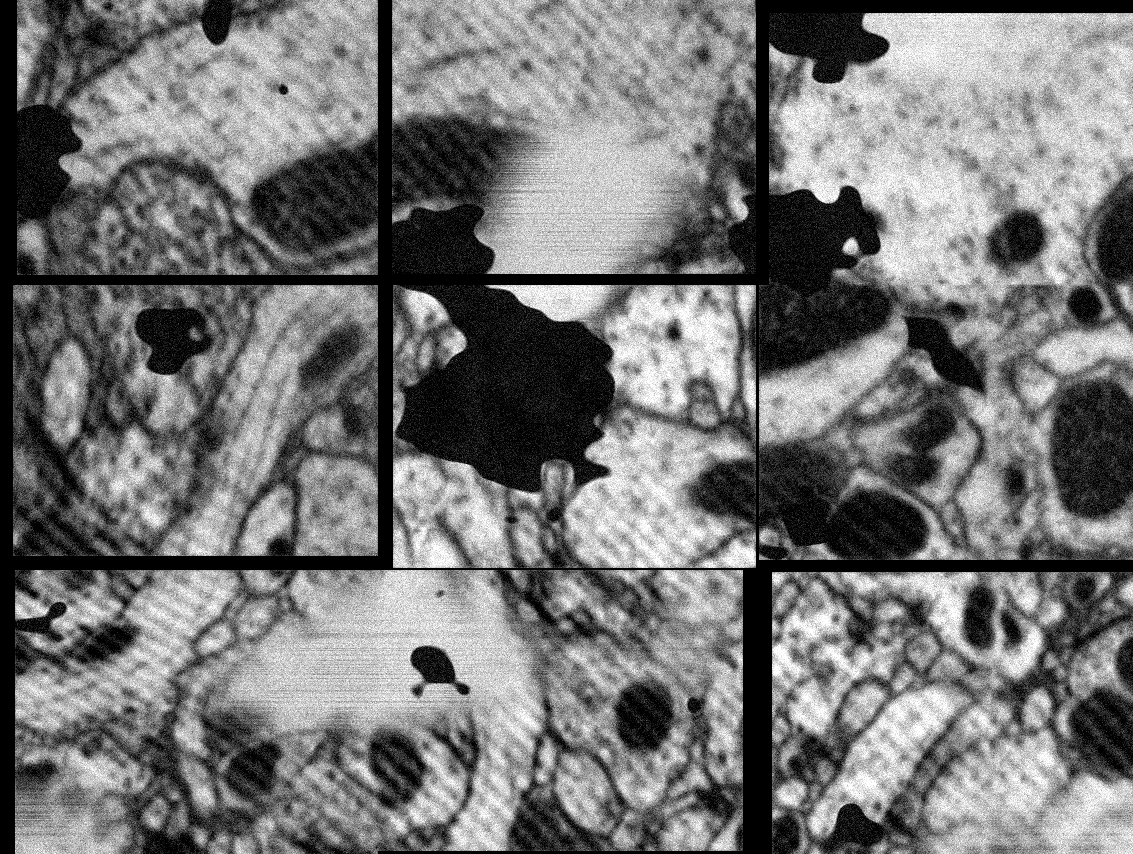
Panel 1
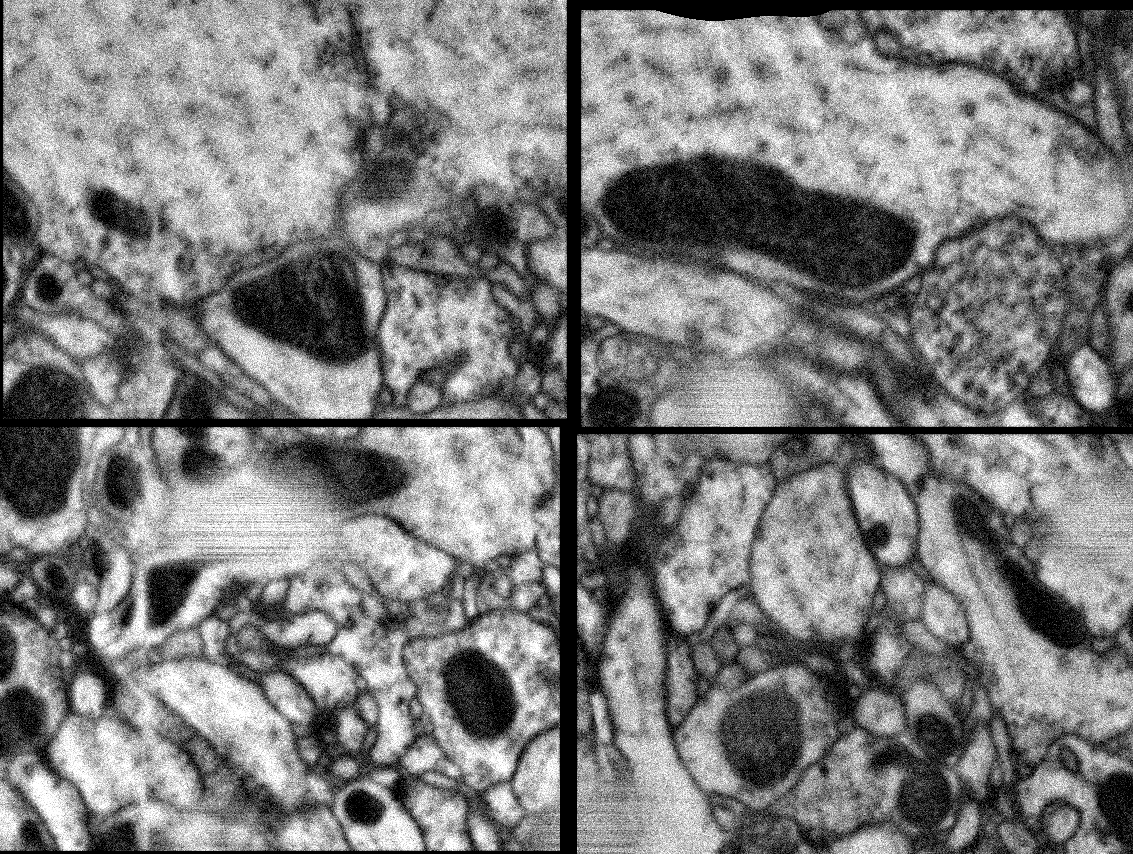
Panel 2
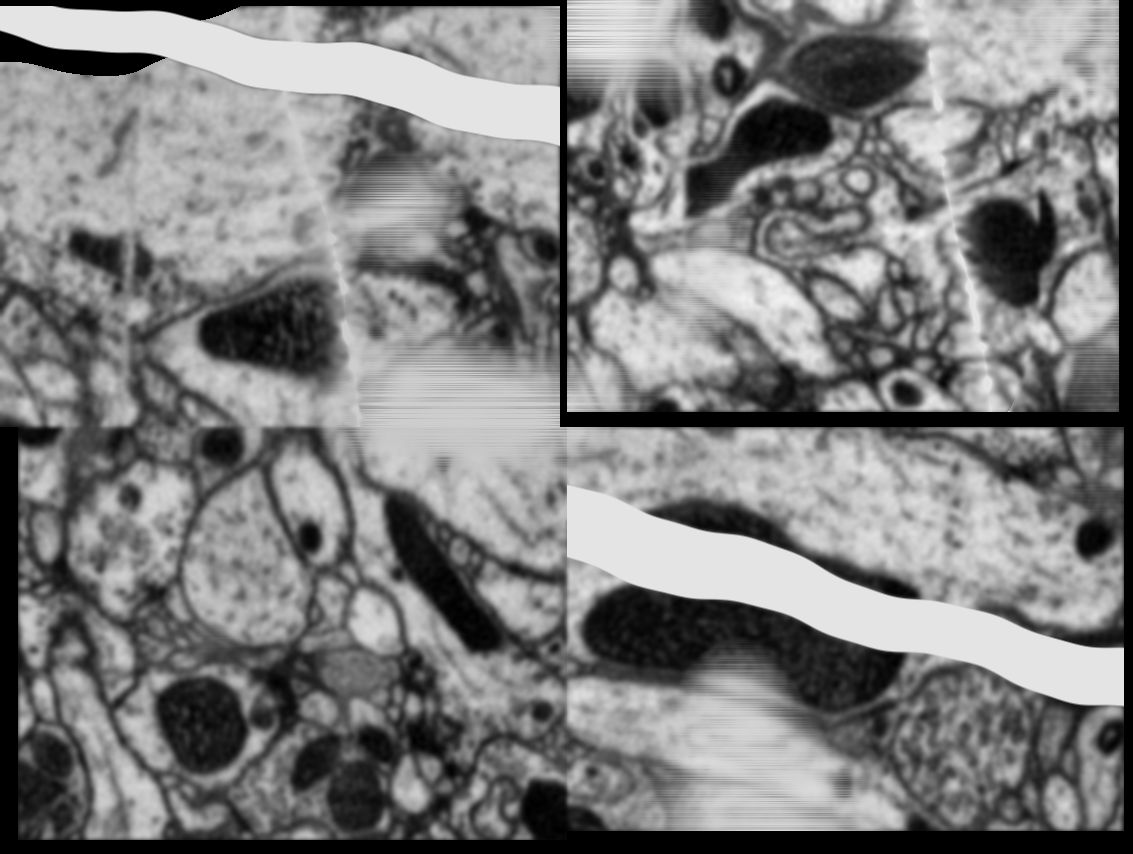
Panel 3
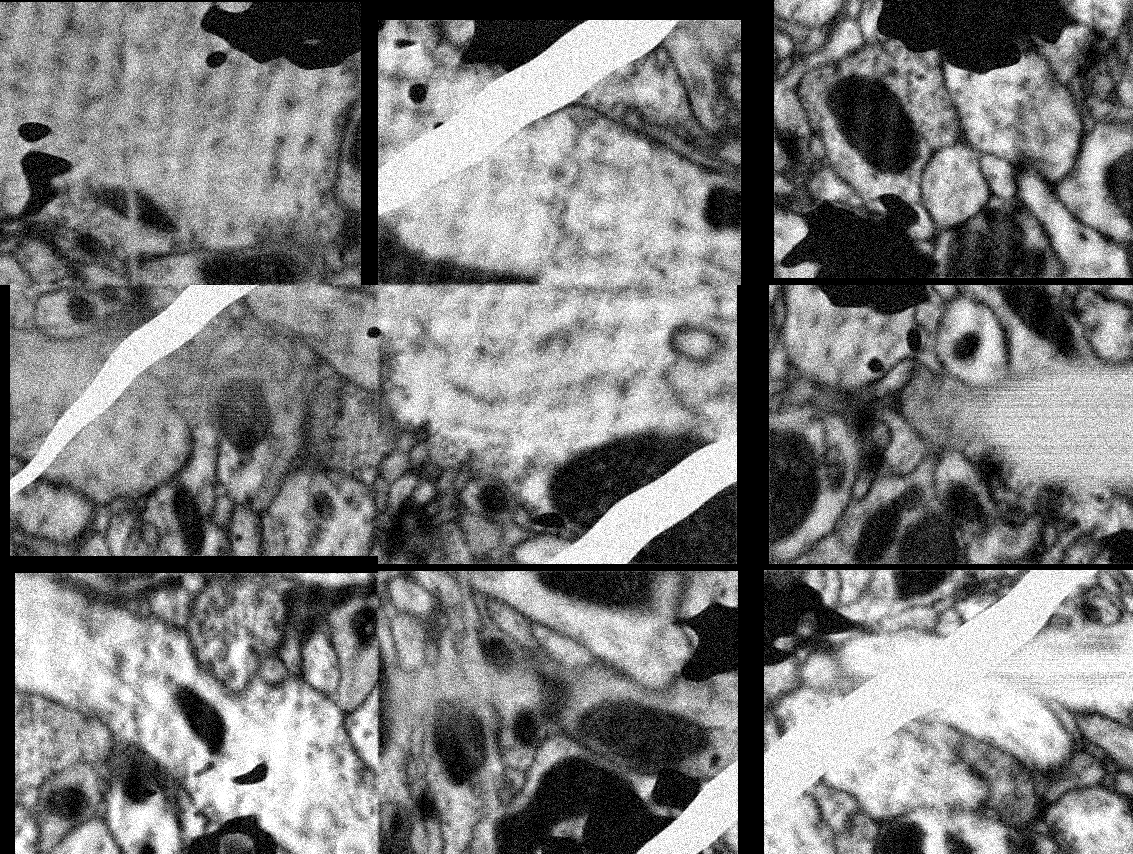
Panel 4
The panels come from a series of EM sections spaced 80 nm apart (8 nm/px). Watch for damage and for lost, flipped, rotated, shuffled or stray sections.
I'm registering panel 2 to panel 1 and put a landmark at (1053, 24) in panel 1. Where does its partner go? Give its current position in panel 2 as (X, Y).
(34, 9)

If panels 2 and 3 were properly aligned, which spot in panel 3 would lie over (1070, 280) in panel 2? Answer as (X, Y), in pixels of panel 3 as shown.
(1052, 709)

